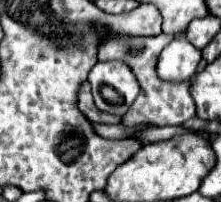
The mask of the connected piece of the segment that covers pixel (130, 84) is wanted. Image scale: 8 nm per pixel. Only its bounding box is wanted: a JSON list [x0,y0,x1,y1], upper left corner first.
[88,61,140,115]

